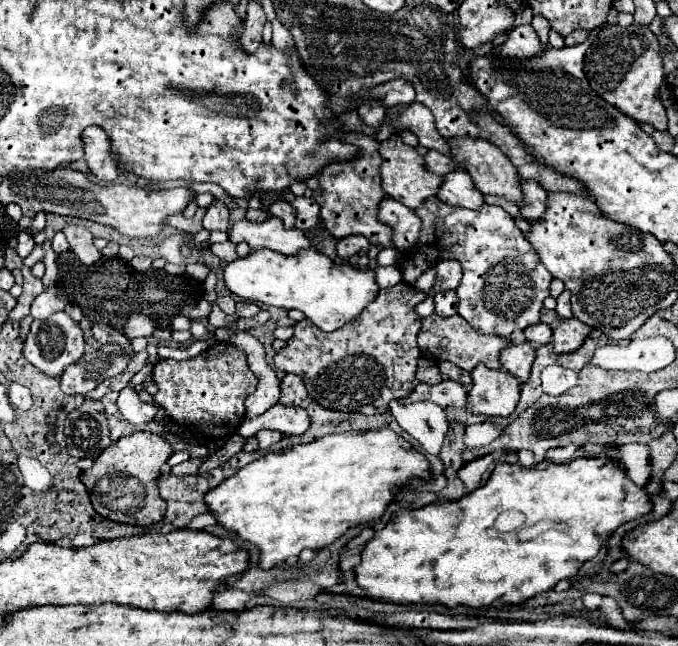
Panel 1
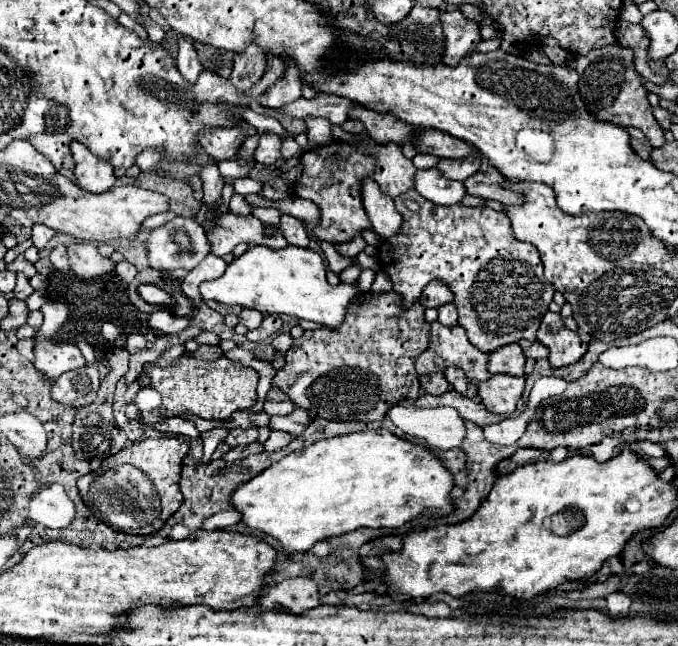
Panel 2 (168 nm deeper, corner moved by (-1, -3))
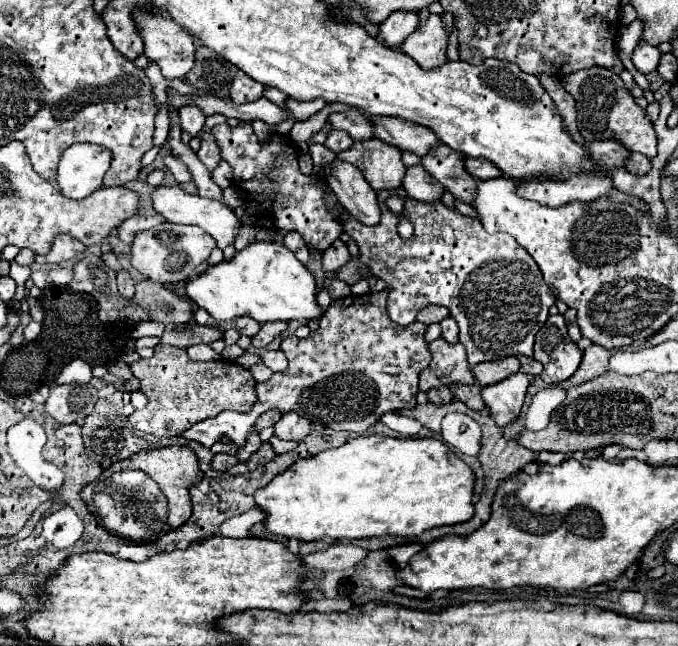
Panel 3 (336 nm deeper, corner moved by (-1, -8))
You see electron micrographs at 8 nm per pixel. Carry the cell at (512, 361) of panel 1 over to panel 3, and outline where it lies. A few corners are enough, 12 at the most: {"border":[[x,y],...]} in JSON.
{"border":[[517,356],[481,362],[473,376],[481,386],[501,382],[521,368]]}

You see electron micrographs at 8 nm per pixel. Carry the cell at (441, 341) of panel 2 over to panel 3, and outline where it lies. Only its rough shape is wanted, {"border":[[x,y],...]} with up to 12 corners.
{"border":[[461,342],[429,344],[431,364],[419,374],[427,392],[441,384],[475,384]]}

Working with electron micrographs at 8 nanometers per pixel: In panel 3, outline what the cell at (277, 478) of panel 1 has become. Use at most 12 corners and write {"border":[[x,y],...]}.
{"border":[[435,438],[347,440],[255,492],[271,534],[359,540],[471,518]]}

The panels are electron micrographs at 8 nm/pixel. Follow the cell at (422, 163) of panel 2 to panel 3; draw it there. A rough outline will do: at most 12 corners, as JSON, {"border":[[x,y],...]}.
{"border":[[445,144],[421,166],[457,200],[473,204],[477,180],[463,156]]}

